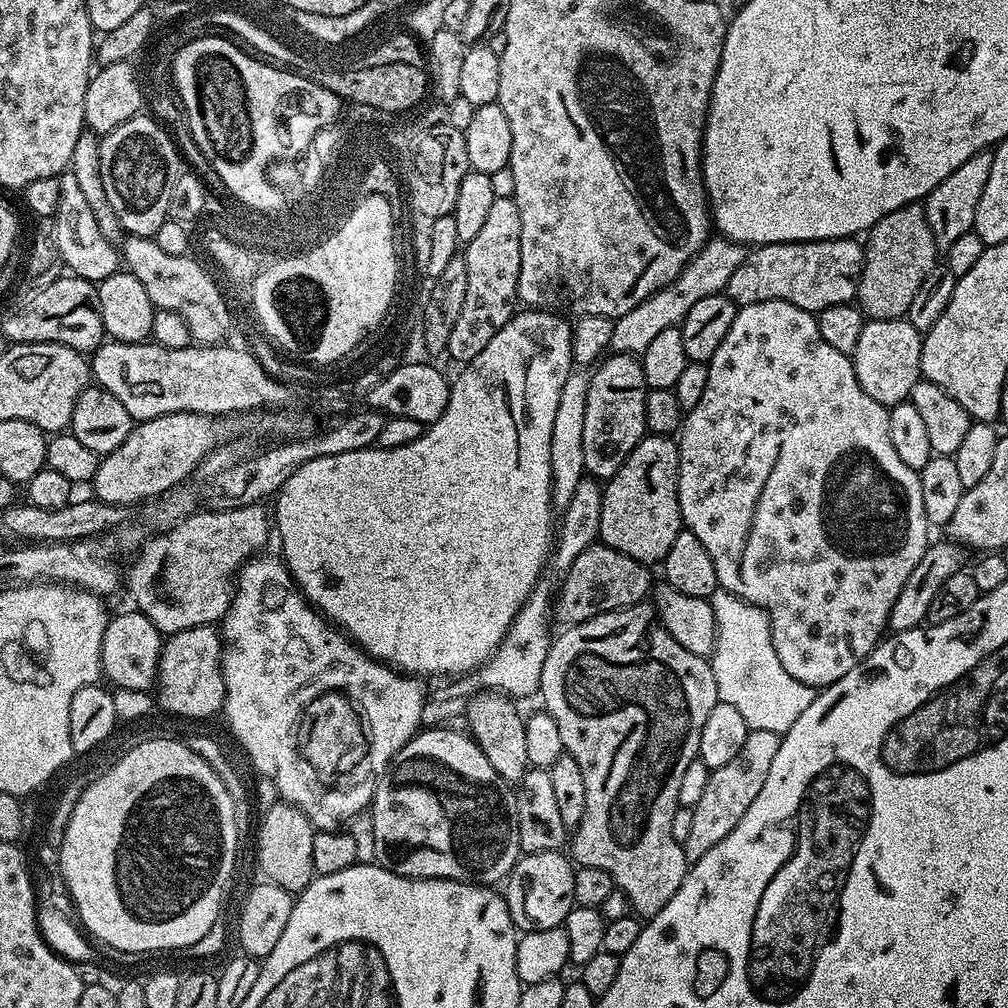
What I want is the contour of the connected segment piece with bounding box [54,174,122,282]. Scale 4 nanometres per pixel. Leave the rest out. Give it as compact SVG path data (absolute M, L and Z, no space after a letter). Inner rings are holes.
M64 174L59 177L59 182L58 210L54 217L54 238L60 255L59 263L65 264L68 267L65 269L71 275L80 276L83 280L99 282L110 278L110 274L122 268L122 256L117 245L108 240L106 234L102 234L90 205L86 203L86 197L78 187L78 178Z

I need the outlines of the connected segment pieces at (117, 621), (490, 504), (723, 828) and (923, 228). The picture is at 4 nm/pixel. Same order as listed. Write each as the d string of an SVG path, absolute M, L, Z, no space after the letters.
M139 610L113 615L102 634L102 660L100 670L103 679L113 689L148 692L156 683L156 671L160 661L162 633Z
M520 310L512 315L510 322L490 338L490 343L483 348L482 354L478 358L467 361L460 372L457 380L453 379L450 384L450 398L446 402L446 410L442 410L442 418L438 418L433 424L425 427L424 433L414 442L406 442L406 446L394 446L393 448L363 448L362 450L350 450L346 454L338 454L330 458L314 458L314 462L306 462L306 466L301 466L286 478L286 482L280 487L280 491L274 497L276 503L276 512L274 508L274 532L280 535L280 548L284 565L288 567L288 572L292 576L300 593L309 604L313 605L317 612L328 621L329 624L340 629L345 633L353 644L356 644L363 650L367 656L374 657L380 663L388 665L389 668L395 668L397 672L403 672L409 676L425 678L424 676L448 676L447 678L459 678L467 673L474 672L481 668L485 662L491 658L498 650L502 638L512 625L512 619L522 610L526 598L530 598L533 588L541 583L544 572L544 564L549 563L550 557L554 551L554 520L552 524L552 512L554 505L552 502L552 471L550 470L550 434L554 434L554 413L558 410L558 398L562 398L562 386L566 386L566 378L572 375L574 371L574 361L572 359L572 324L564 321L563 315L557 314L552 310Z
M749 730L746 742L742 742L736 757L731 762L726 762L726 766L711 769L706 791L692 808L690 838L686 838L684 843L684 857L689 862L702 858L706 850L714 850L714 846L718 846L718 842L722 842L722 838L726 838L726 834L738 826L742 814L750 810L750 805L754 803L754 798L758 798L758 793L762 791L762 785L770 774L770 765L778 755L780 737L781 733L774 730Z
M923 203L907 204L894 210L894 214L886 214L886 218L868 229L863 246L864 265L856 291L860 311L868 320L899 320L907 317L910 301L918 286L922 286L922 278L926 278L926 274L930 274L930 270L938 264L938 249L930 222L926 222Z

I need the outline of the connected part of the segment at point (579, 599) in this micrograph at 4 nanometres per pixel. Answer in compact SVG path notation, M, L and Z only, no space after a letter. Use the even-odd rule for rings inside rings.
M603 542L591 544L586 550L582 550L582 554L578 554L578 558L574 558L574 566L570 566L568 573L559 581L560 592L558 588L554 596L555 615L557 612L565 620L563 623L571 626L586 622L590 618L597 616L599 612L613 612L619 608L629 608L639 604L647 597L644 596L647 592L649 595L654 584L654 579L652 580L652 576L648 572L651 572L649 565L614 550L609 544Z

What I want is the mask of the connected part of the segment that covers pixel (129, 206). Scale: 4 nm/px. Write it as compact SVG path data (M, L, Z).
M148 114L131 116L129 120L122 122L122 126L118 126L100 140L102 186L106 186L106 198L110 198L110 206L114 206L114 214L118 214L120 227L125 233L155 237L158 226L162 226L162 222L169 219L167 207L174 182L182 173L180 164L182 166L182 156L172 137Z

